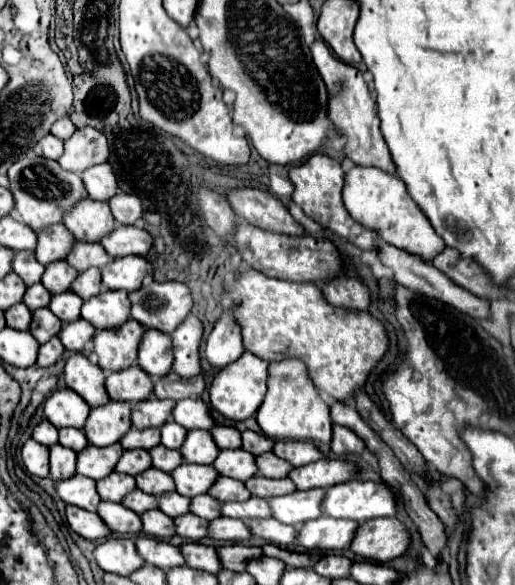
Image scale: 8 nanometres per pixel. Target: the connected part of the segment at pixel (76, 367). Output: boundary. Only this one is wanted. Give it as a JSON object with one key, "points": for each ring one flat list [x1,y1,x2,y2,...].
{"points":[[73,353,65,363,67,387,79,393,91,407,107,405,111,399,105,389,105,371,93,365,83,353]]}

